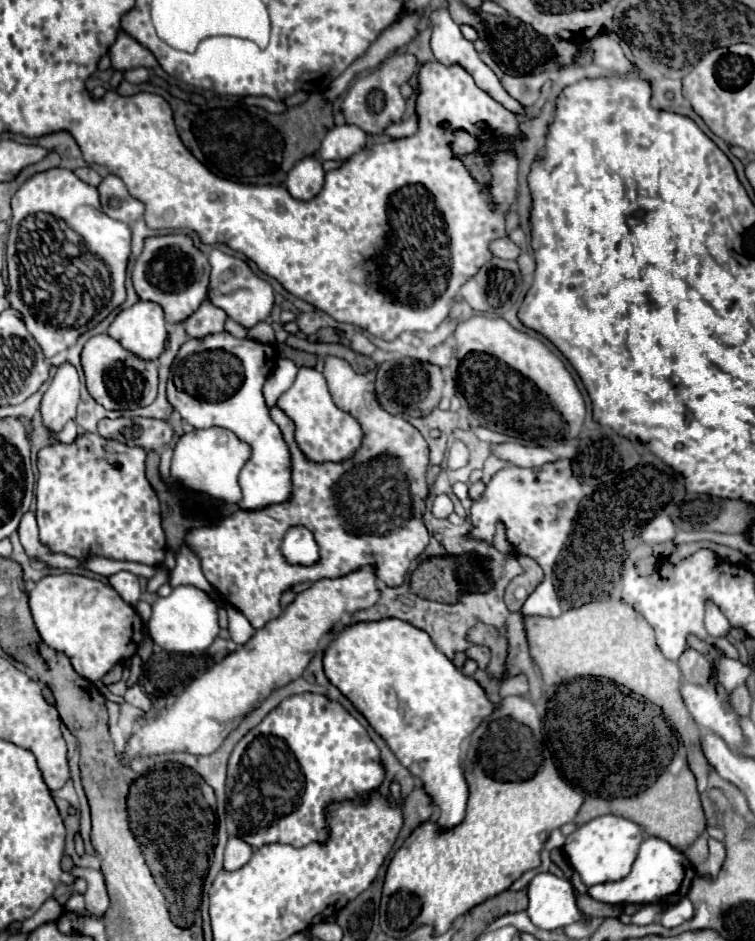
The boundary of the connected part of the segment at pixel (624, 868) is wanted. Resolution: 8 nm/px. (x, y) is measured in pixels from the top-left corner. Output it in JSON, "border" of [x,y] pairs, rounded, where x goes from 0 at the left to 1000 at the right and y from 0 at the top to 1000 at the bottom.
{"border":[[[800,866],[784,870],[781,875],[766,879],[758,887],[752,887],[747,906],[752,909],[755,919],[768,928],[774,940],[784,943],[792,938],[821,936],[824,932],[829,932],[845,909],[850,892],[850,881],[842,875],[819,866]]]}

